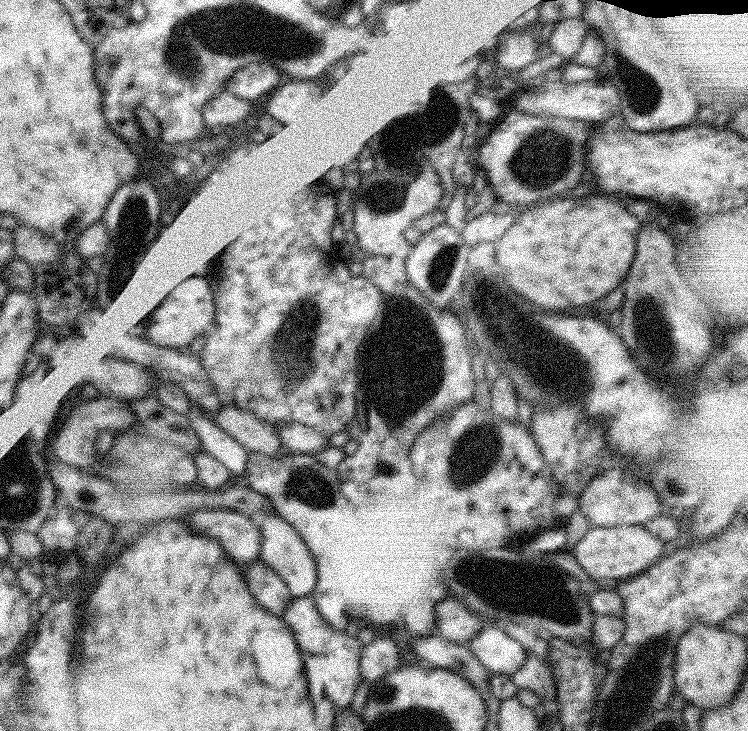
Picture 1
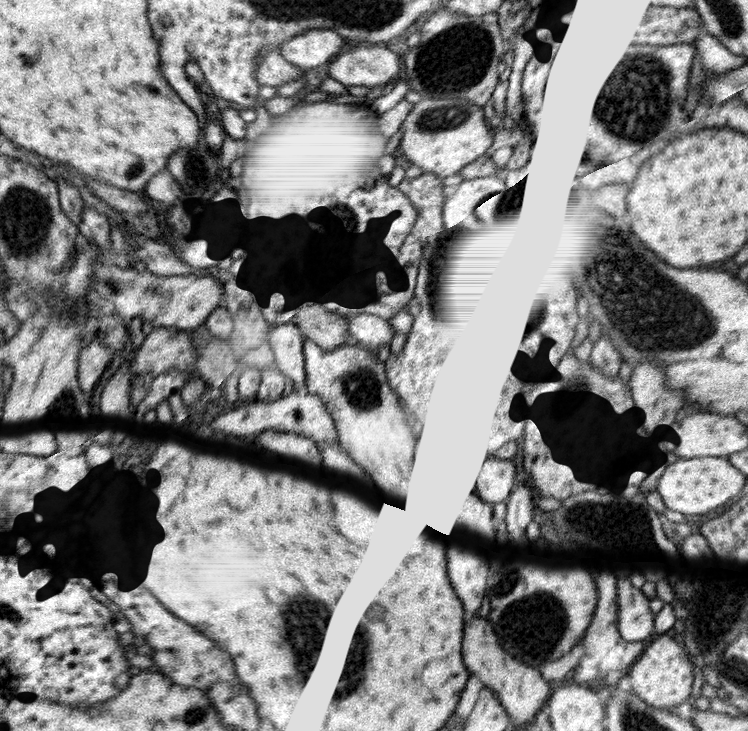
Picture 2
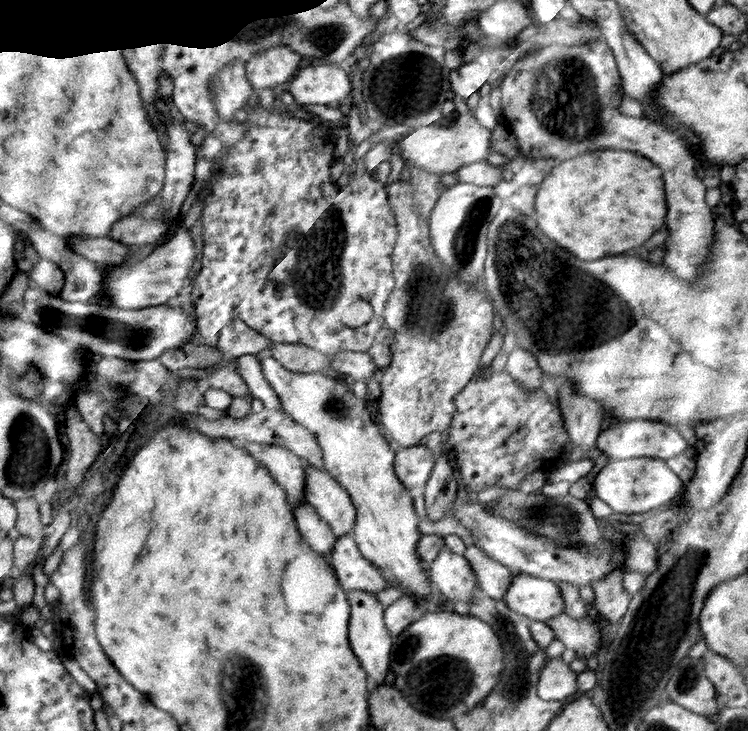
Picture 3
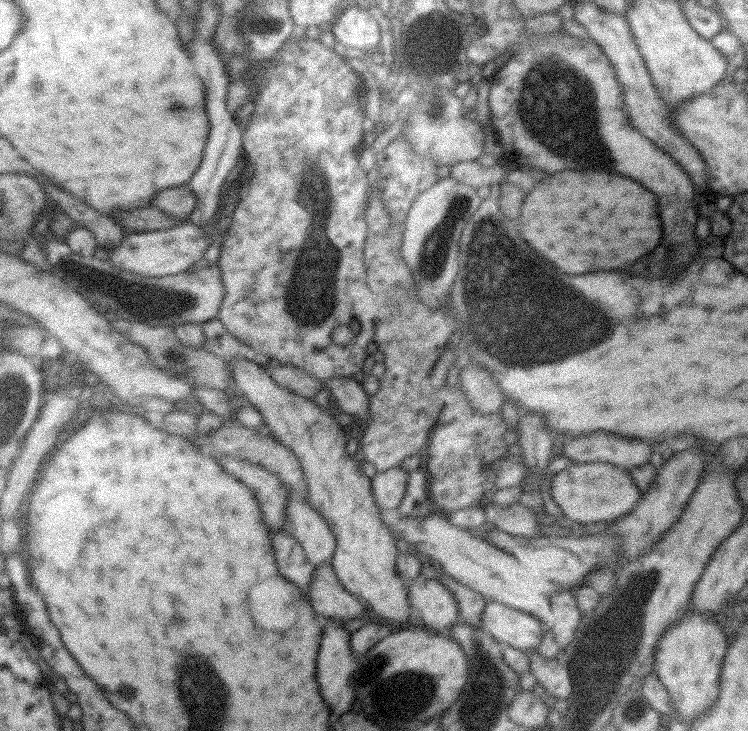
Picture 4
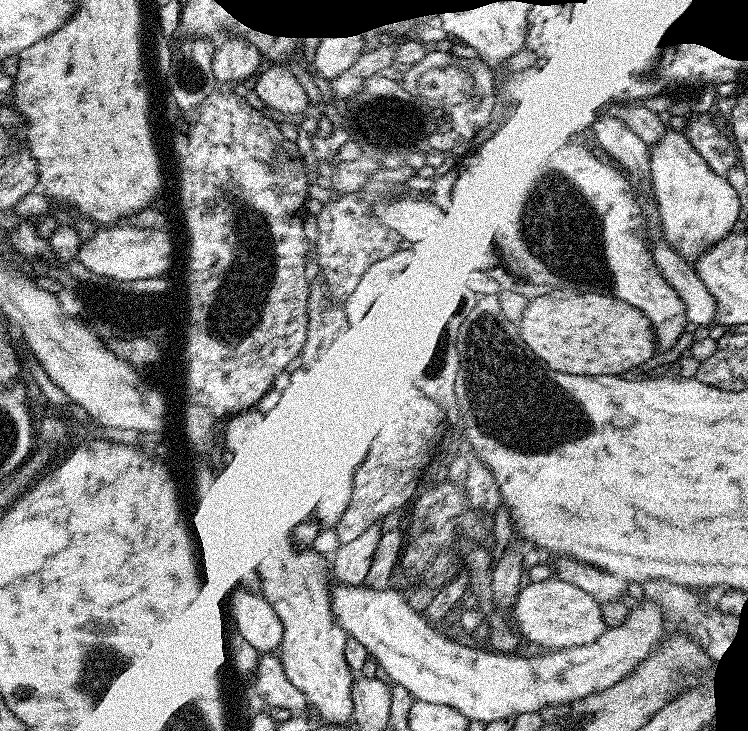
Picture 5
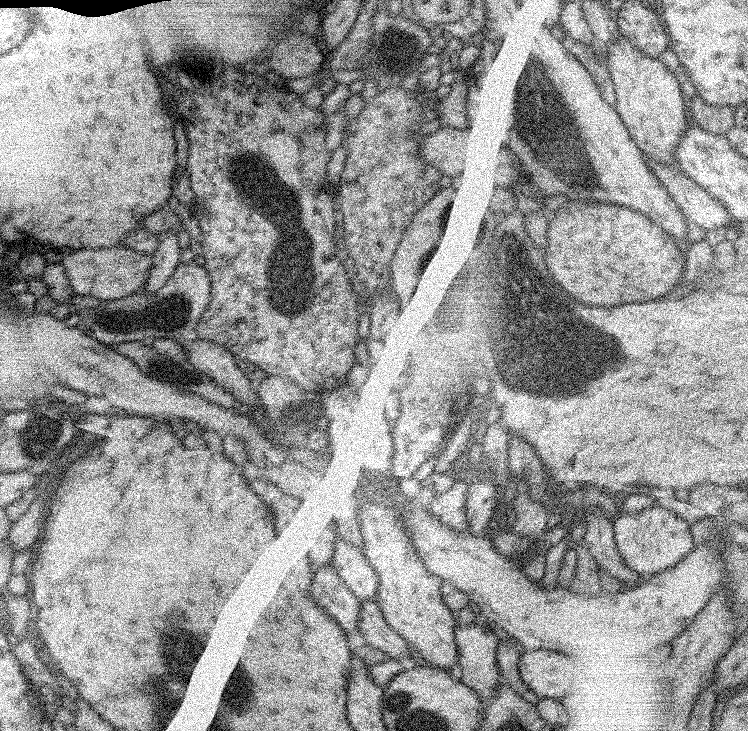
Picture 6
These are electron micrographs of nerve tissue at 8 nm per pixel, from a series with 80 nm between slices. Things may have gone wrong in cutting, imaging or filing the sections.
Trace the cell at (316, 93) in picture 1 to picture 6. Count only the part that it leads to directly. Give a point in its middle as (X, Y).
(296, 56)

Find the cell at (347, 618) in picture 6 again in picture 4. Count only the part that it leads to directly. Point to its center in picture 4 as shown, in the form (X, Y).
(295, 568)

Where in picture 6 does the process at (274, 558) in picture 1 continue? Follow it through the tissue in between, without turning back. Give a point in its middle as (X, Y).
(361, 578)

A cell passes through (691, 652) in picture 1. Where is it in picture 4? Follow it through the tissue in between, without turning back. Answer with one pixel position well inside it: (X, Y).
(688, 660)

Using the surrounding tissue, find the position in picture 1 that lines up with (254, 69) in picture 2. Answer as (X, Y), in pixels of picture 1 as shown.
(196, 103)

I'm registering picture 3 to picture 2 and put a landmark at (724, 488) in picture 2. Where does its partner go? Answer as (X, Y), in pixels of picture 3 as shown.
(662, 488)

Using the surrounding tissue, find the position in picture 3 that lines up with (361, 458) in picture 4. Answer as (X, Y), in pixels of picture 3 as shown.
(383, 434)

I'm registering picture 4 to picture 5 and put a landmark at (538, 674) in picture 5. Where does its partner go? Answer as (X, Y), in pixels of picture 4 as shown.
(588, 550)

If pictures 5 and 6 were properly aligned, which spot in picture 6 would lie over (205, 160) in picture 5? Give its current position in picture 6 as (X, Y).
(229, 152)

